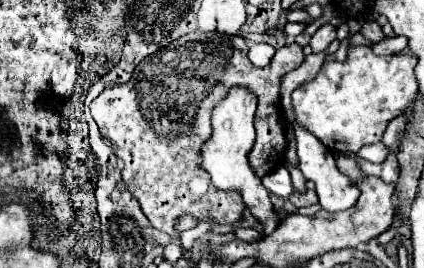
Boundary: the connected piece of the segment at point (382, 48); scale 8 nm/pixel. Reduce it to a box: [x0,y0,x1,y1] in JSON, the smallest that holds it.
[372,36,408,56]

